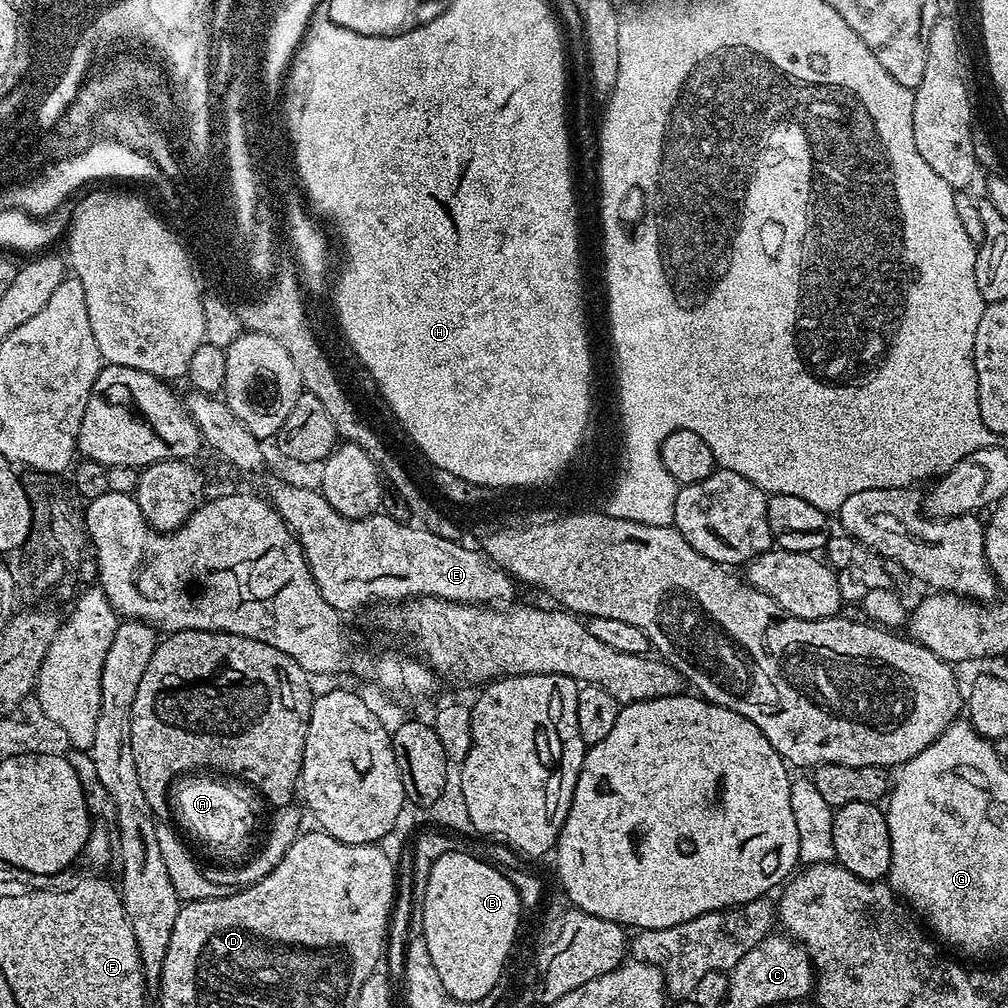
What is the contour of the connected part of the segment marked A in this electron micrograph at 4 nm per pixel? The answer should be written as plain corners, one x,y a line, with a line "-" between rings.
192,774
181,779
170,796
171,811
174,816
176,812
175,823
182,832
184,827
183,835
204,852
228,852
245,847
244,839
252,828
252,808
247,798
220,780
199,780
196,776
199,775

